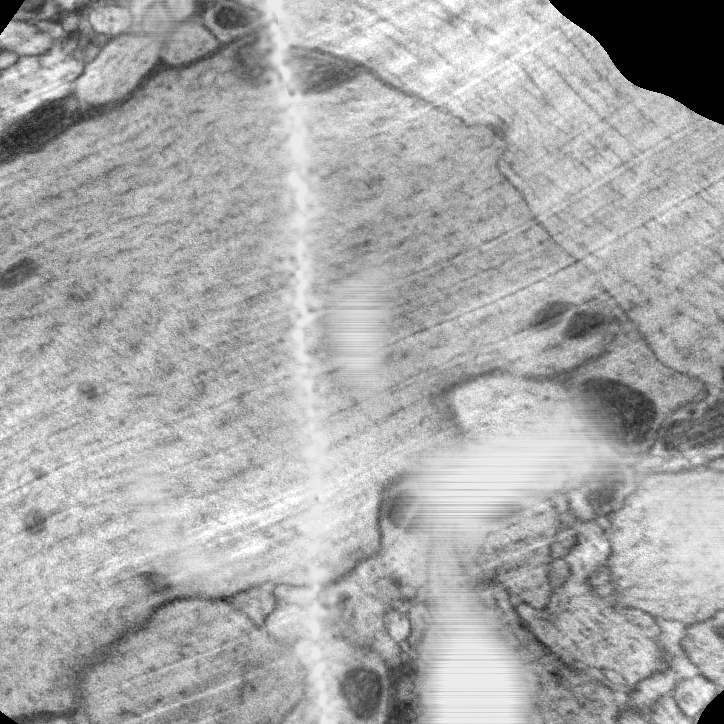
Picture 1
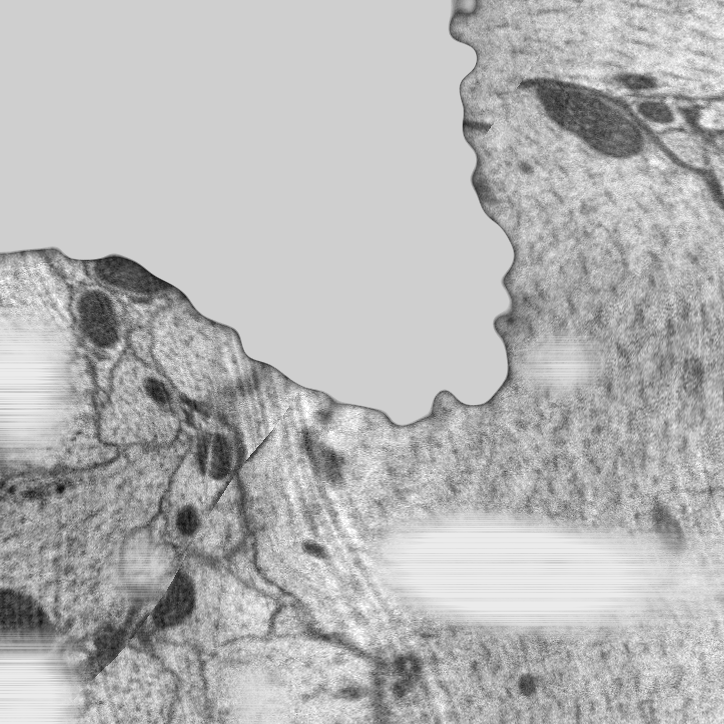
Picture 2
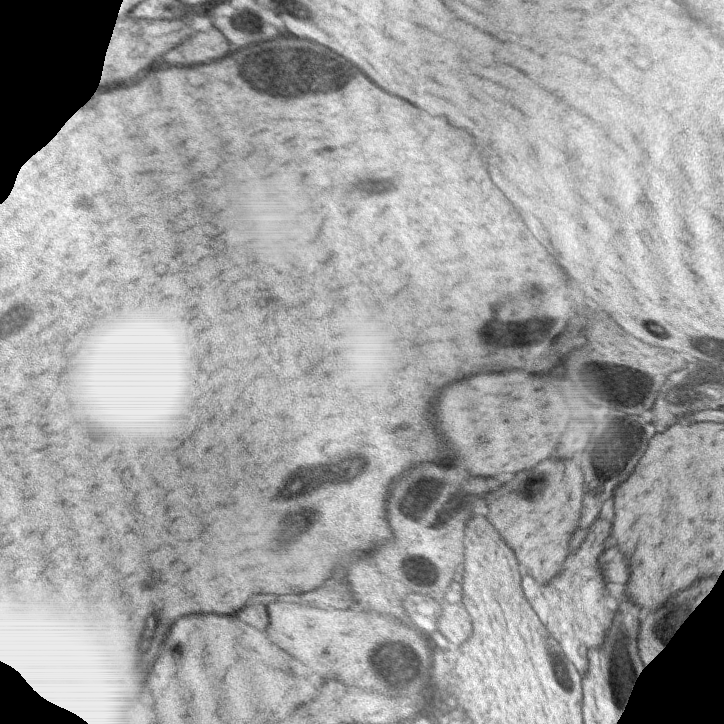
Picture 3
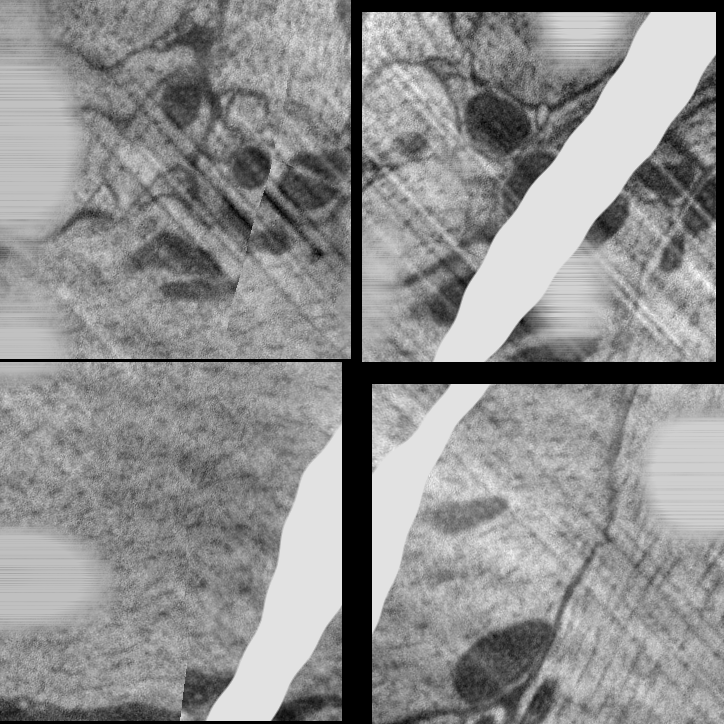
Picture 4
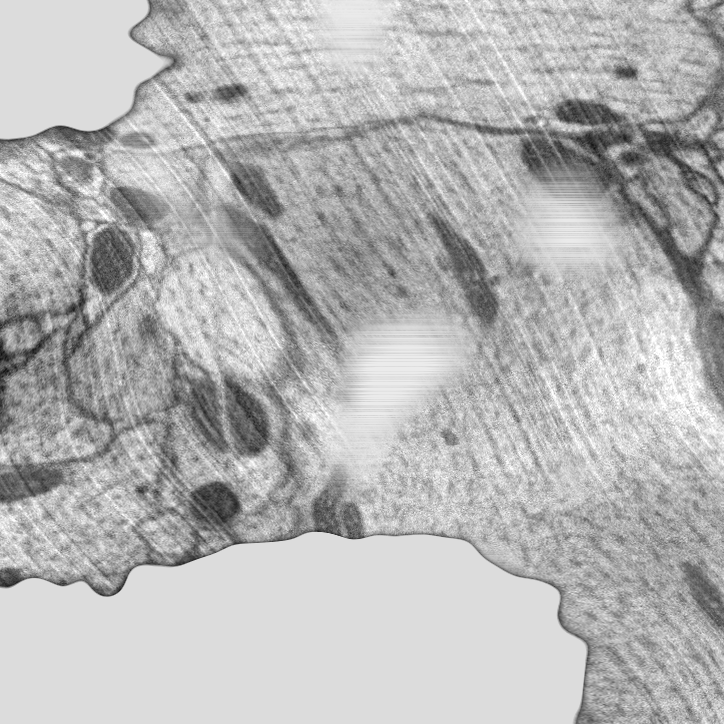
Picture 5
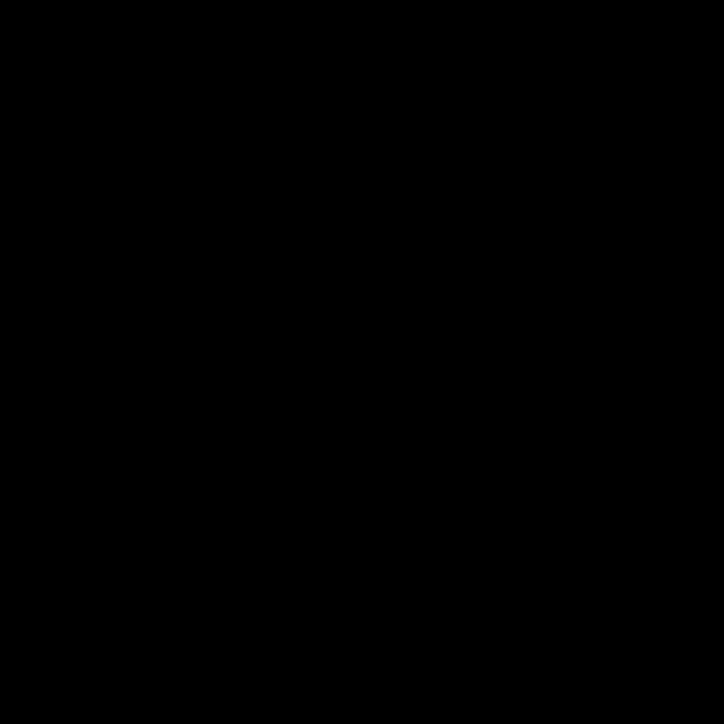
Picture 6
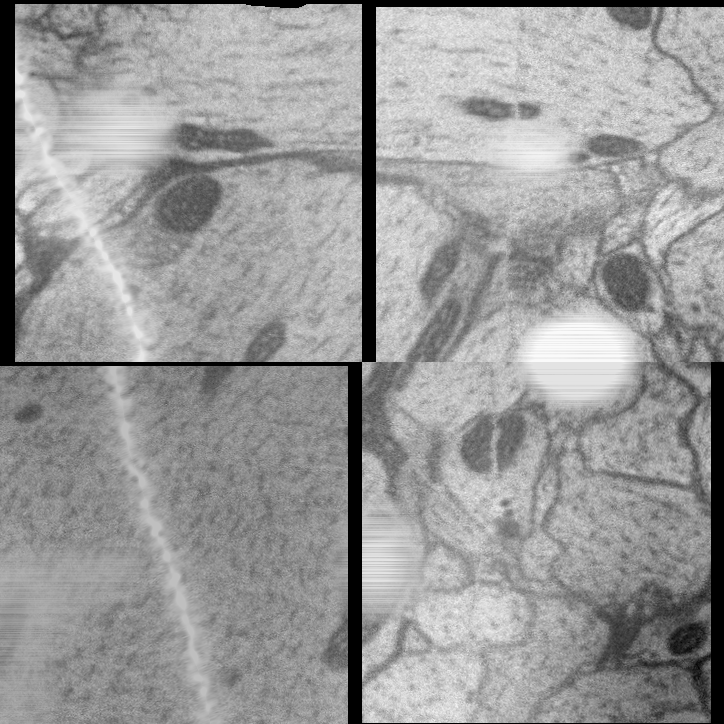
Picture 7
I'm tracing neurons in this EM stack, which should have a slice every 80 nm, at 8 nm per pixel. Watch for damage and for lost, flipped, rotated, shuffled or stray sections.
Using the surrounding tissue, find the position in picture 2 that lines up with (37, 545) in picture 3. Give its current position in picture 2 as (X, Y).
(543, 679)

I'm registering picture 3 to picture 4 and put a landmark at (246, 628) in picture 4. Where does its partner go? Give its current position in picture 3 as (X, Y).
(137, 132)

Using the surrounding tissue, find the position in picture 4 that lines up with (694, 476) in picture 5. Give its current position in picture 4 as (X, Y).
(71, 643)

